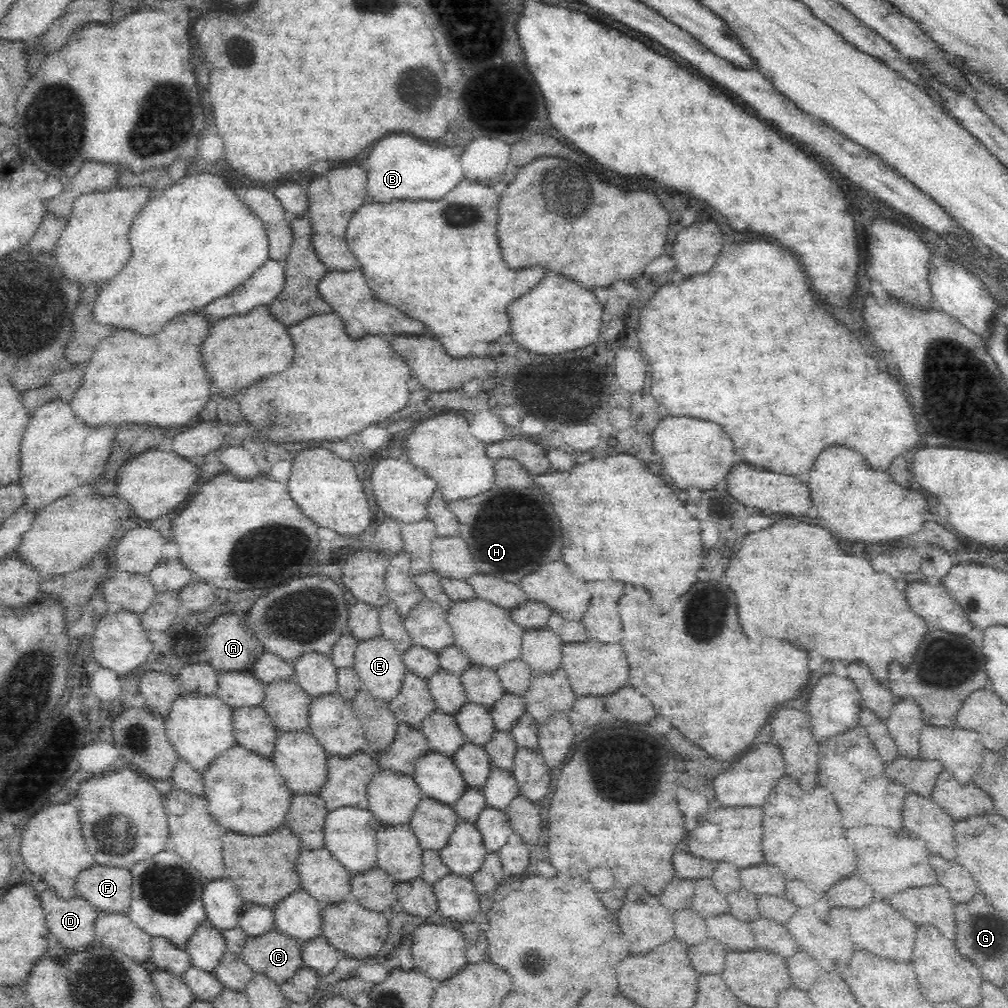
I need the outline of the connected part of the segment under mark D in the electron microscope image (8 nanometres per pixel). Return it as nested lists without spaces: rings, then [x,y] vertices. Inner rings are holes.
[[[46,887],[37,898],[49,934],[69,951],[82,951],[95,940],[93,925],[98,910],[82,897],[62,900],[52,887]]]

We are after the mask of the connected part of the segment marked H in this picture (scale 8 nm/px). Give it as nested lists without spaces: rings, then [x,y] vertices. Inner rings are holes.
[[[495,459],[492,470],[494,482],[486,492],[445,505],[458,522],[455,534],[466,542],[477,570],[516,583],[538,566],[560,558],[560,524],[546,494],[515,459]]]

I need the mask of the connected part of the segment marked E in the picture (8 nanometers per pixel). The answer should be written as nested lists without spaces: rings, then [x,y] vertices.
[[[380,636],[356,642],[353,667],[362,687],[387,701],[398,694],[406,669],[392,642]]]

